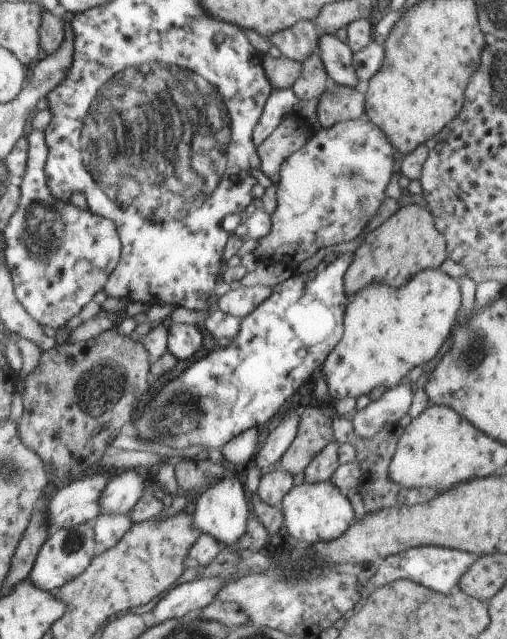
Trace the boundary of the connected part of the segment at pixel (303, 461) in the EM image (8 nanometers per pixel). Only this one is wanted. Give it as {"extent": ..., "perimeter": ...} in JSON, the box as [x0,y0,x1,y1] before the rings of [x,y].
{"extent":[277,404,333,476],"perimeter":[[[318,404],[304,405],[296,438],[277,466],[292,476],[298,475],[333,441],[332,422],[325,408]]]}

